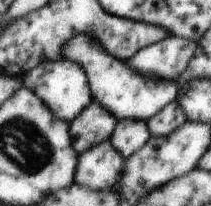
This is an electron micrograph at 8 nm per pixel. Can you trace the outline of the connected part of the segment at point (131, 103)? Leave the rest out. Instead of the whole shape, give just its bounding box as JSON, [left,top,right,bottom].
[64,36,179,120]

